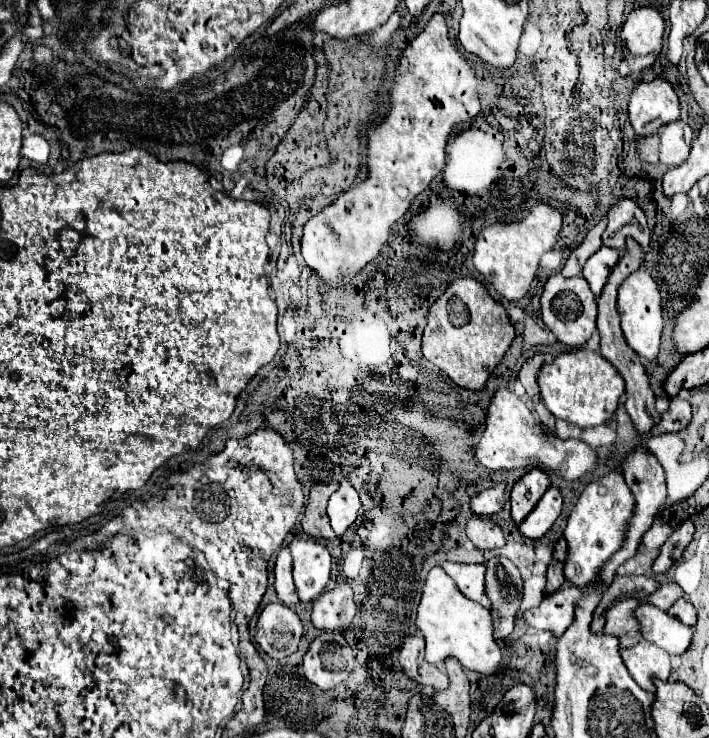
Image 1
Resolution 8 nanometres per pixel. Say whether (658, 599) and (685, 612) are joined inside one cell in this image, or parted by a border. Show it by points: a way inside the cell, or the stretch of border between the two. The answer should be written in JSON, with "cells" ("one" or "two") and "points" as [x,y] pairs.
{"cells":"two","points":[[667,611],[669,608],[671,608],[673,604],[675,604],[675,602],[677,602],[677,600],[683,598]]}

